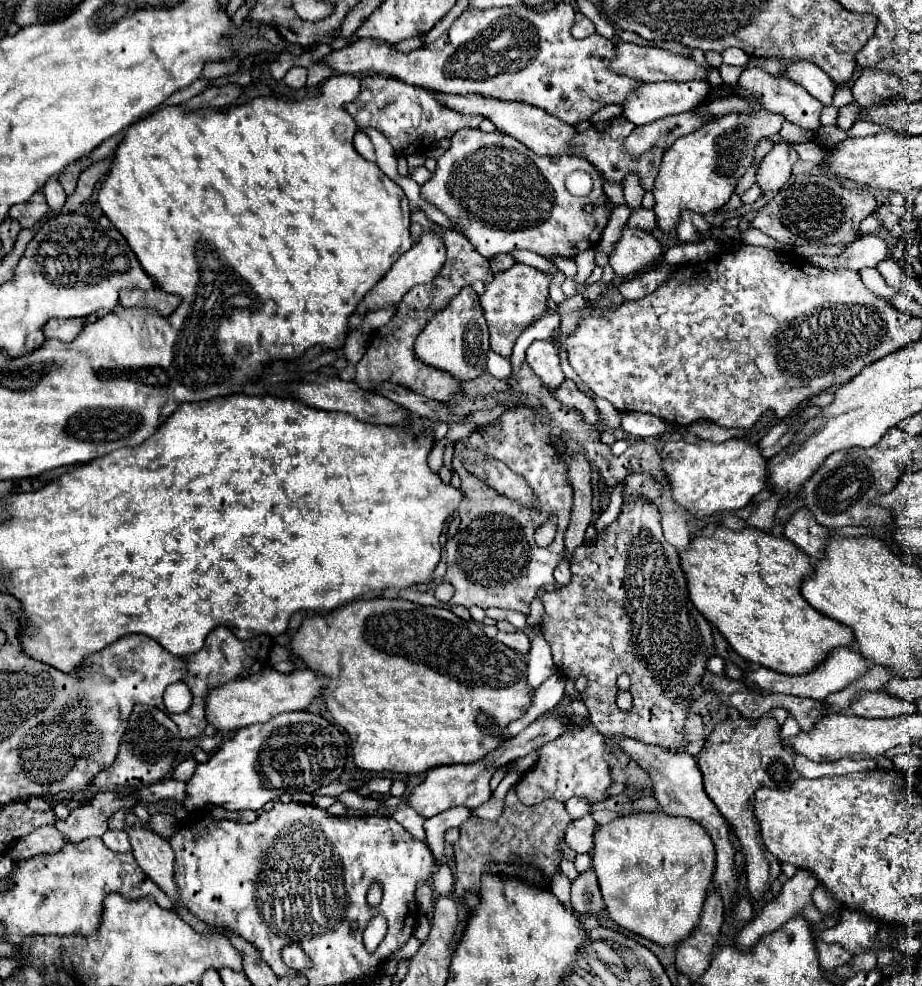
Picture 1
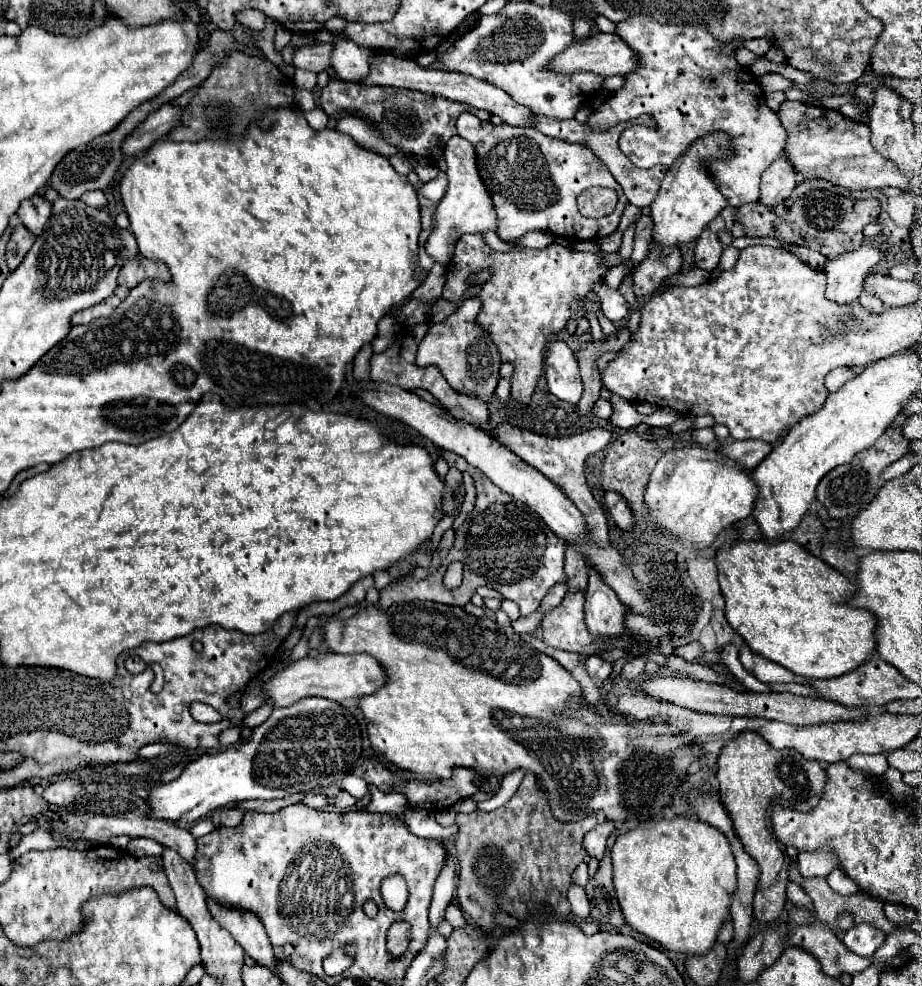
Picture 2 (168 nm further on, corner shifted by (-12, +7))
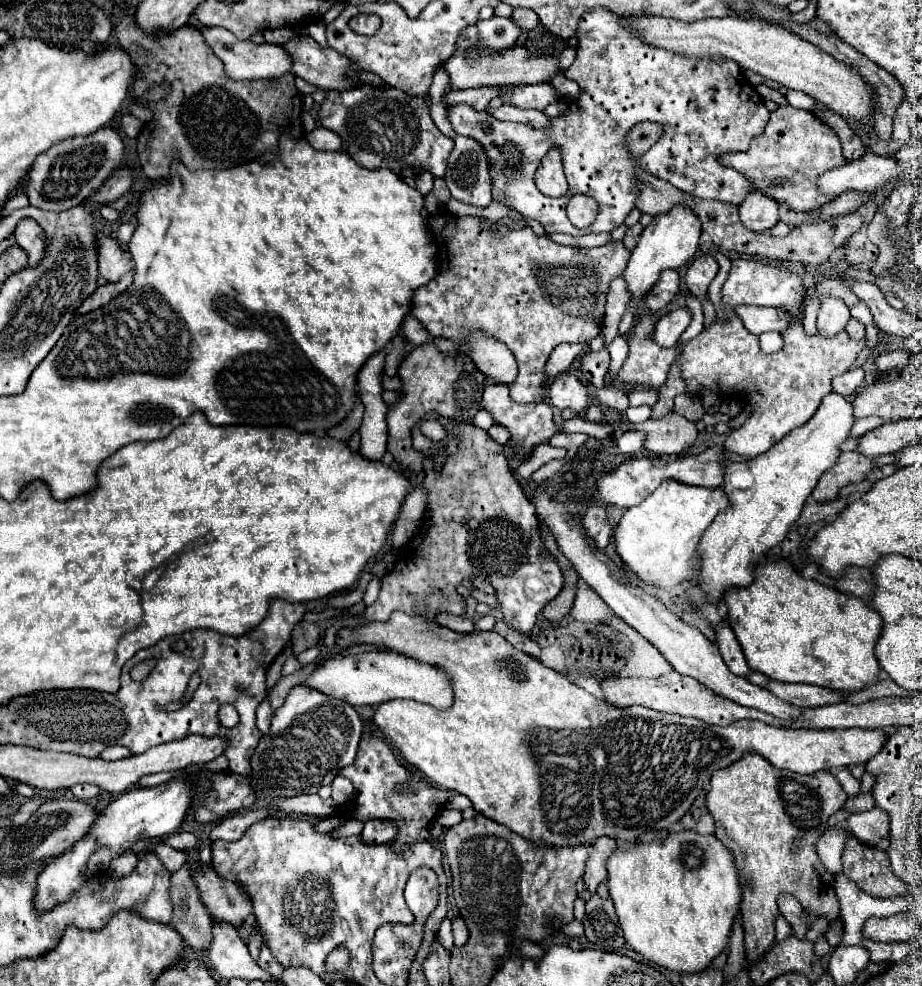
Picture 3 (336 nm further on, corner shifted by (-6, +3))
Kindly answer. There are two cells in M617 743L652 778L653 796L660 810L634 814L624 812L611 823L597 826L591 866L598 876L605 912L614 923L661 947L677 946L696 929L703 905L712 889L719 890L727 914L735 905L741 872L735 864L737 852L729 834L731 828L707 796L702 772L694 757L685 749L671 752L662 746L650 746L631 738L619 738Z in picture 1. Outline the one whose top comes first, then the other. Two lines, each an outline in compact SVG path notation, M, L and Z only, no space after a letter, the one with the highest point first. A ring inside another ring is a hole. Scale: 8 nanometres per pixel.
M619 738L619 747L628 753L634 761L645 769L653 782L653 796L659 803L661 812L672 816L683 816L697 821L712 838L716 850L716 869L713 875L713 890L719 890L720 898L727 914L731 912L737 900L738 877L741 875L735 864L736 849L729 832L731 828L724 820L724 816L706 794L703 787L703 776L696 764L694 757L685 749L671 752L662 746L650 746L636 739Z
M661 811L624 812L611 823L597 826L593 852L591 866L598 876L605 912L614 923L661 947L677 946L693 933L700 922L707 895L712 890L716 869L715 845L697 821Z

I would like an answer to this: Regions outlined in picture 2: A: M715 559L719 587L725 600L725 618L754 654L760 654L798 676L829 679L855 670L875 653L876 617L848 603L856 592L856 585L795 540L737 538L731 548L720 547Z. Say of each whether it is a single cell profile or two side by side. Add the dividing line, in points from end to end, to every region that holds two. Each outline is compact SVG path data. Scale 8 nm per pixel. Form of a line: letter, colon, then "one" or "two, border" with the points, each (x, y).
A: one

